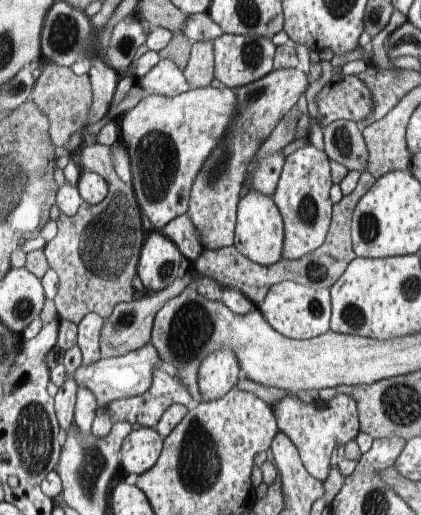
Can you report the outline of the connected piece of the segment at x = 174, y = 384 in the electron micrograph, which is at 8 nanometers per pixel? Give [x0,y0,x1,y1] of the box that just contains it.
[99,367,197,429]

